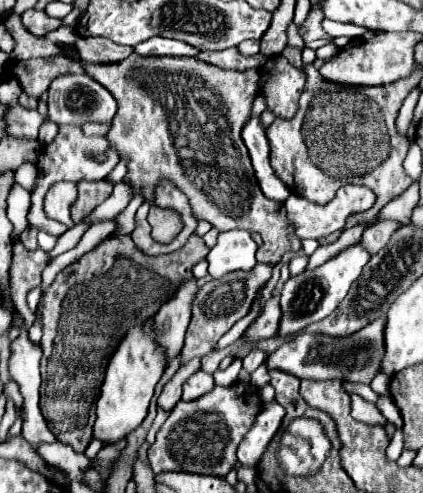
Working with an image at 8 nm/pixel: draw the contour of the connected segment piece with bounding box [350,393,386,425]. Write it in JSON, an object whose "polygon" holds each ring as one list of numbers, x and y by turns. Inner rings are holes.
{"polygon":[[350,395,352,397,352,417,356,421,364,421,364,423,378,423,378,425,386,425,386,419,382,417,382,413,378,411,378,407,374,403,364,401,360,395]]}

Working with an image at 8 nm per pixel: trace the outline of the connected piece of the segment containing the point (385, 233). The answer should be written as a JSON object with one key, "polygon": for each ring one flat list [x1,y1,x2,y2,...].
{"polygon":[[380,221,372,227,368,227,364,233,362,233,362,241,360,245,364,245,364,249,374,255,378,253,390,239,390,235,400,227,398,221]]}

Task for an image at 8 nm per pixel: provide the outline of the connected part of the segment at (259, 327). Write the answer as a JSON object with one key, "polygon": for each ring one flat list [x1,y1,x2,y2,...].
{"polygon":[[270,297,264,303,264,311,262,315,246,329,246,333,242,335,244,343,256,343,268,337,274,337,278,331,278,321,280,321,280,305,278,305,278,297]]}

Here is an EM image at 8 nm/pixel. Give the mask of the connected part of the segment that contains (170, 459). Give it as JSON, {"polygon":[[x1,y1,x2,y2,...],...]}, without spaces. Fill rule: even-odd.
{"polygon":[[240,381,232,387,214,387,196,401,180,401,166,423,156,433,154,445,148,449,148,461,154,473,186,471,202,475,224,477,236,465,236,447,250,429,256,413,260,411,258,387]]}

